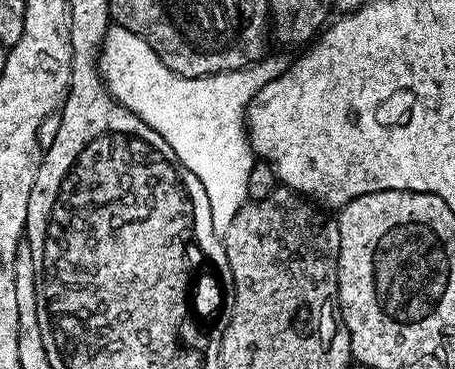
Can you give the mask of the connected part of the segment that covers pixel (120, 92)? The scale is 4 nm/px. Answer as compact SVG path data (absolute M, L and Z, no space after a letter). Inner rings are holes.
M118 25L108 26L103 46L99 48L99 73L103 76L103 83L109 89L109 93L125 109L129 109L149 129L161 133L165 137L169 149L177 153L181 165L185 169L190 167L249 167L257 161L257 156L251 149L247 137L247 106L253 101L253 97L271 79L275 79L288 69L288 60L264 58L262 61L252 63L250 67L242 67L236 71L226 71L216 75L205 77L181 77L153 53L153 49L139 36L129 29Z

